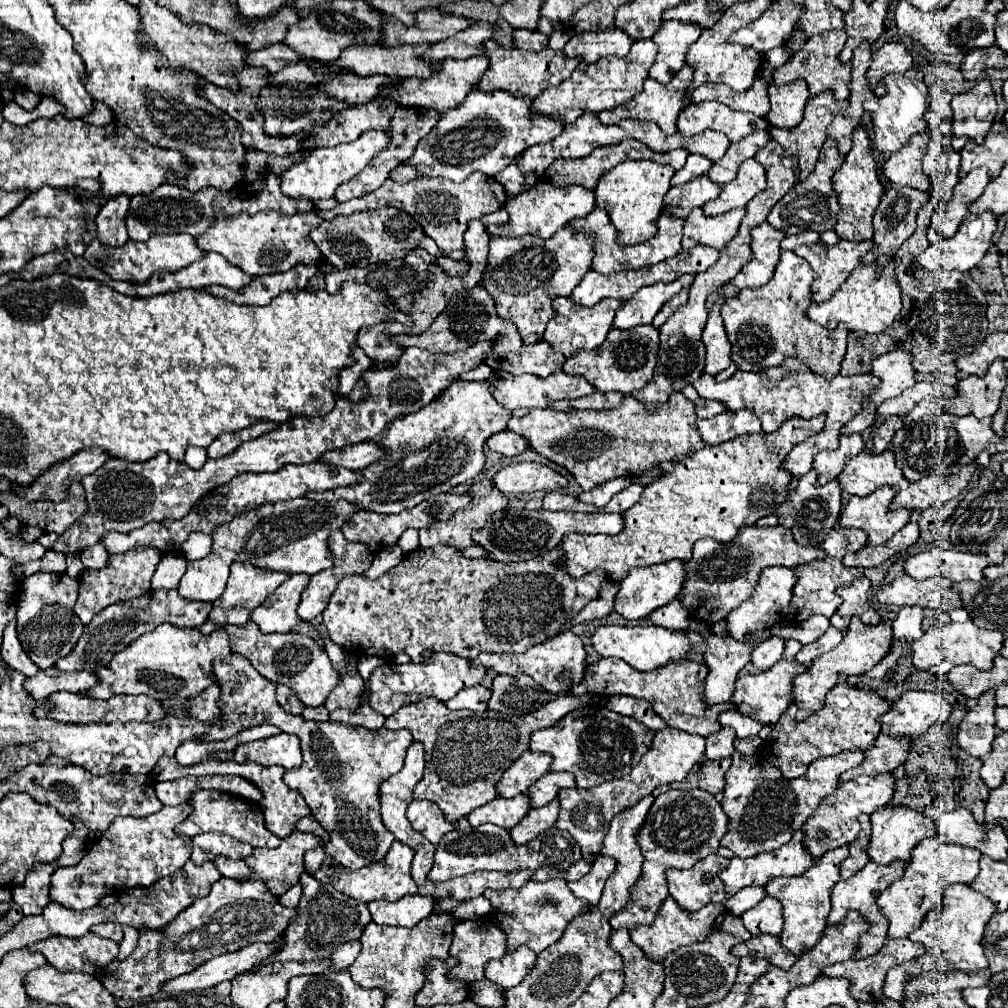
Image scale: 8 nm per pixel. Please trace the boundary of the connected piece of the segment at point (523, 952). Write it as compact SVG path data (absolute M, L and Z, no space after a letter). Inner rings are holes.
M518 947L514 953L506 953L502 959L494 959L486 965L486 979L502 989L516 987L534 967L536 953L530 947Z

